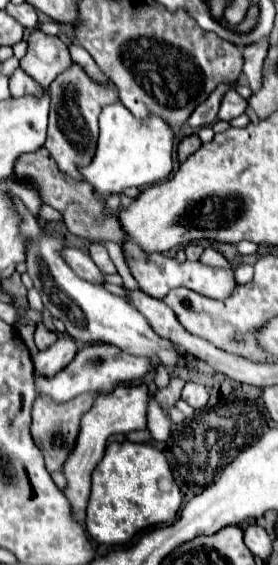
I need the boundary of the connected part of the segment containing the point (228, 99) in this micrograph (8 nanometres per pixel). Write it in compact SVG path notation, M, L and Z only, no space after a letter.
M229 88L229 90L225 92L225 96L223 96L223 100L221 100L219 120L229 122L229 120L241 116L245 110L247 110L247 100L241 98L241 96L235 92L235 88L233 88L233 90Z

